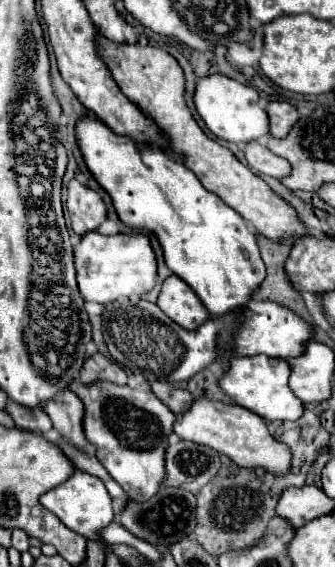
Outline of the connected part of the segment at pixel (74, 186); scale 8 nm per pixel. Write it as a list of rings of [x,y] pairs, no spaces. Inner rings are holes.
[[[76,179],[68,183],[66,207],[70,213],[72,229],[78,235],[96,231],[96,227],[106,219],[106,205],[100,195]]]

